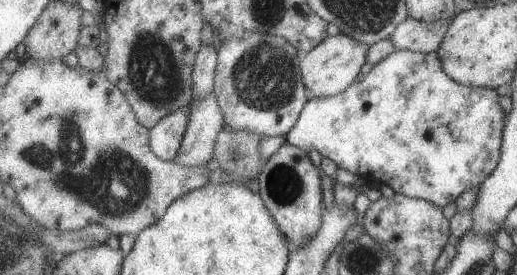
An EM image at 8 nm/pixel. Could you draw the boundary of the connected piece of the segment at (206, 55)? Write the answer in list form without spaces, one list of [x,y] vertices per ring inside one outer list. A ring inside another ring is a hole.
[[[203,44],[201,52],[199,52],[198,63],[195,72],[195,98],[191,104],[195,104],[195,100],[209,96],[213,90],[216,90],[217,72],[219,69],[219,51],[214,46]]]

